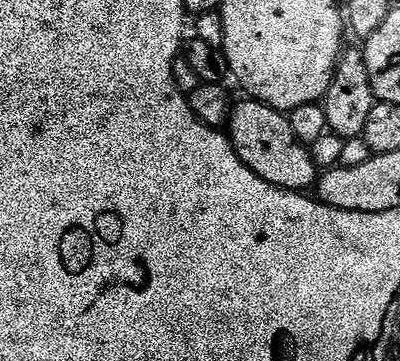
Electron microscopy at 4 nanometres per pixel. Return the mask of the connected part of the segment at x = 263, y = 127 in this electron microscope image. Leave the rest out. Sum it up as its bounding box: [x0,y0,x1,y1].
[228,99,320,191]

